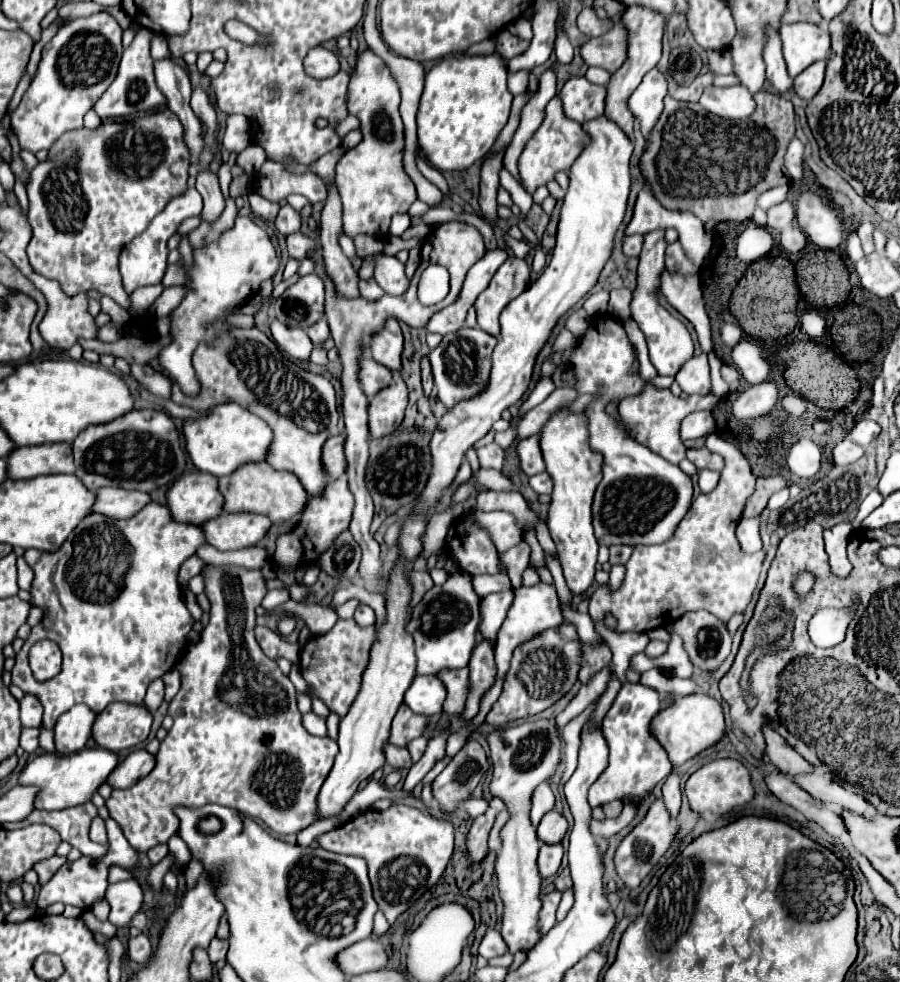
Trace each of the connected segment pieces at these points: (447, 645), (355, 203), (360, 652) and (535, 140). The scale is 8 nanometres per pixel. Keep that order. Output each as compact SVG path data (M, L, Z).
M454 572L442 586L432 586L424 594L420 604L414 606L406 624L406 632L414 638L416 644L416 674L436 676L442 670L468 666L476 644L476 628L480 622L478 602L480 598L472 590L470 574L466 572Z
M366 50L358 56L348 92L348 112L360 118L364 138L336 164L336 184L344 206L344 234L350 238L358 234L370 234L376 238L388 236L390 218L398 212L408 212L416 200L414 184L402 166L404 126L398 106L400 90L396 80L388 66L372 50Z
M342 620L334 624L334 628L326 634L312 636L300 654L300 670L304 680L310 684L310 688L316 692L318 698L324 700L324 704L336 712L338 716L346 716L354 698L358 696L358 690L362 686L362 674L370 660L370 650L376 640L376 628L374 626L358 626L356 620Z
M552 98L544 110L544 122L540 128L532 134L532 138L526 142L520 158L518 158L518 174L522 180L522 186L528 194L534 194L538 186L546 186L550 180L554 180L556 172L568 170L576 158L582 154L582 148L590 144L590 134L574 122L564 120L562 114L562 102L558 98Z

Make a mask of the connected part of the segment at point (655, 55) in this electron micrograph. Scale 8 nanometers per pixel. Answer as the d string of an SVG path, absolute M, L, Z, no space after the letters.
M630 6L624 16L622 16L622 26L626 30L626 40L628 40L628 50L626 50L626 62L622 64L622 68L618 68L612 76L610 82L606 84L606 108L604 108L604 116L612 122L616 122L624 134L634 140L634 132L632 132L632 124L634 124L634 114L628 106L628 100L632 96L632 92L638 88L640 80L644 78L646 72L650 72L662 54L662 34L664 34L664 16L642 8L642 6Z

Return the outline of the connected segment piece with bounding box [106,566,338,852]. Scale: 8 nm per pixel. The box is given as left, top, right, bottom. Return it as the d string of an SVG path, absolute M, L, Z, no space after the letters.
M206 566L204 576L208 580L214 580L214 582L206 582L206 596L210 598L210 604L212 604L210 622L202 632L202 640L198 644L194 644L194 646L188 646L188 650L184 652L184 656L180 658L180 662L176 666L180 676L182 676L182 686L180 686L176 698L170 702L170 708L168 708L168 714L174 718L174 726L168 730L168 736L160 744L160 750L156 754L154 770L146 778L138 780L134 786L130 786L126 790L112 790L112 796L106 800L106 808L110 812L110 818L114 818L122 826L122 830L126 834L126 840L138 852L148 852L150 848L154 848L158 844L166 844L170 840L170 836L176 834L178 824L180 824L178 816L174 814L176 806L200 808L204 804L220 804L220 806L228 806L228 808L238 810L242 816L252 816L252 818L262 820L268 828L272 828L278 834L296 834L296 832L304 830L306 826L310 826L312 822L316 822L316 796L318 796L318 790L320 790L324 778L330 772L330 766L333 766L334 757L338 754L336 740L328 737L312 736L302 728L300 710L296 706L294 684L290 682L290 678L286 674L282 674L282 670L276 666L276 662L270 660L262 652L262 648L258 646L258 642L254 638L254 626L256 626L254 624L254 618L256 618L254 608L260 606L260 602L262 602L262 598L266 594L262 572L260 570L246 570L246 568L238 568L238 566Z

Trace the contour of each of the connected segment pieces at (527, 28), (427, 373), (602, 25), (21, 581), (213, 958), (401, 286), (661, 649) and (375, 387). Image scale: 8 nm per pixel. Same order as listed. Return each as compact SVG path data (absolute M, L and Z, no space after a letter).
M518 18L518 22L508 24L508 30L518 38L524 38L524 40L532 38L532 26L530 26L530 20L526 18Z
M428 356L422 358L422 384L424 384L424 392L430 394L430 390L434 386L434 380L432 380L432 366L430 366Z
M590 6L584 8L584 10L578 14L578 28L580 28L580 32L586 34L586 36L602 36L602 34L606 34L612 26L614 26L614 22L612 22L610 18L606 18L606 20L598 18L596 12L594 12Z
M18 556L18 586L28 590L30 584L32 584L32 578L34 578L34 572L32 568L26 564L24 556Z
M214 938L208 946L208 956L210 956L210 962L212 966L216 966L218 960L224 960L226 958L226 952L228 952L228 940L220 940L220 938Z
M380 256L376 260L374 276L378 286L390 296L402 296L410 286L410 278L406 276L404 264L398 262L398 258L394 256Z
M650 640L650 644L646 646L644 654L646 654L648 658L658 658L658 656L662 656L666 650L668 650L668 644L666 644L666 642L660 642L660 640Z
M368 354L362 356L362 388L366 392L368 398L372 398L374 394L378 394L380 390L384 390L386 386L390 386L392 382L392 370L388 370L386 366L374 362Z

